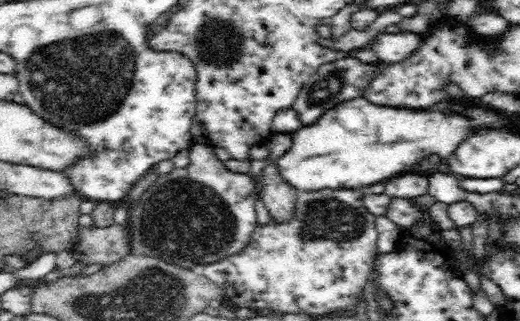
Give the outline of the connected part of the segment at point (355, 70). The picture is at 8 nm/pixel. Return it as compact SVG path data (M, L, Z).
M349 55L339 57L331 63L322 65L309 77L292 108L297 111L305 127L313 125L323 113L333 109L339 103L363 96L363 90L385 66L386 64L382 61L366 63Z

